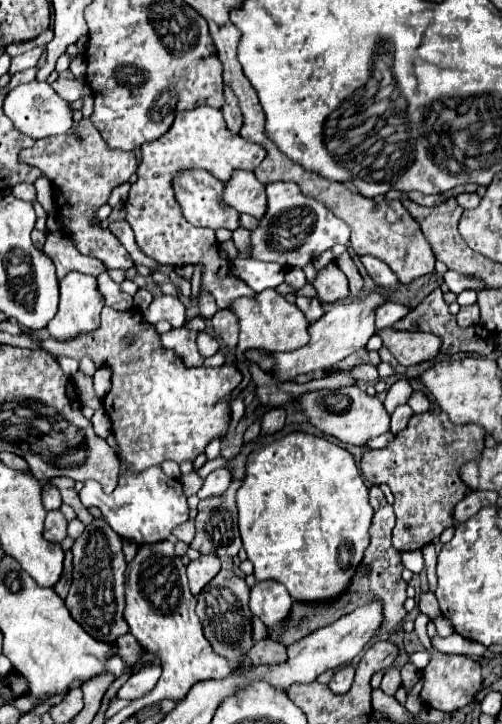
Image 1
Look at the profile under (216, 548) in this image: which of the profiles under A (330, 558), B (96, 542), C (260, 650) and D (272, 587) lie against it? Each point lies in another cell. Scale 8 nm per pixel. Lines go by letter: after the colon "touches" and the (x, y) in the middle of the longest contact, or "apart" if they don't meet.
A: touches (237, 515)
B: apart
C: apart
D: apart

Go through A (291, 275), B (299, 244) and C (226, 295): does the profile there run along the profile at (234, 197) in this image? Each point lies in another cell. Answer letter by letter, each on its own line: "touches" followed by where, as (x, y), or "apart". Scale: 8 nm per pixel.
A: apart
B: touches (266, 202)
C: touches (237, 169)

